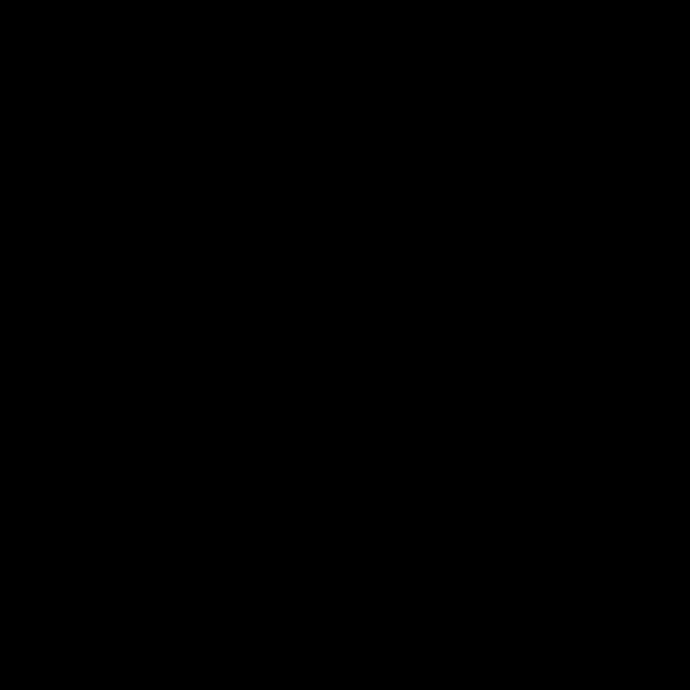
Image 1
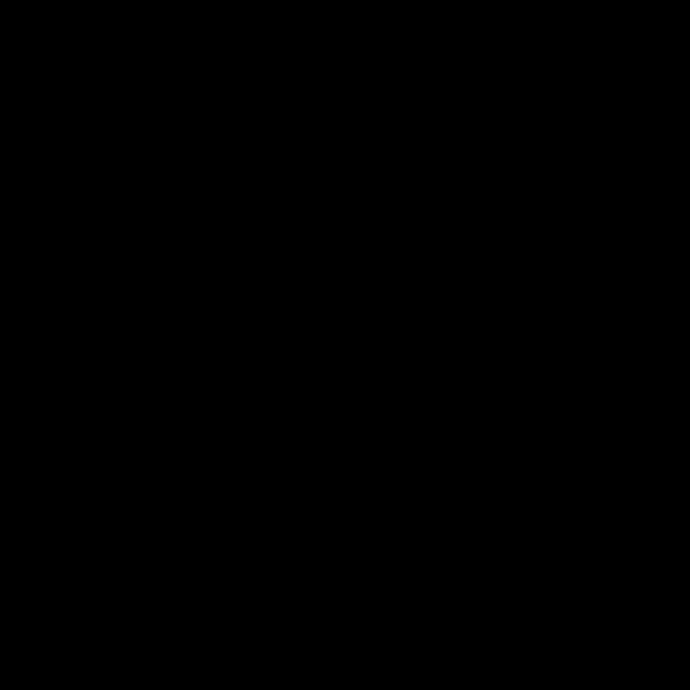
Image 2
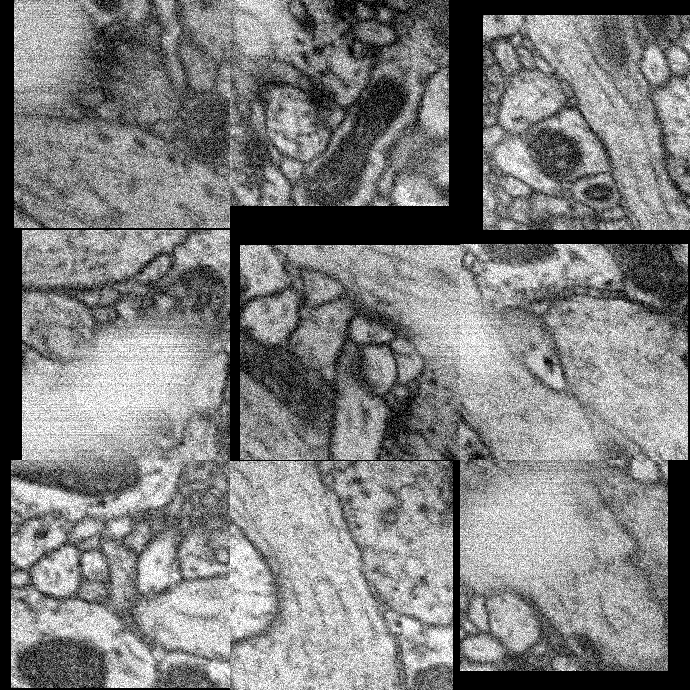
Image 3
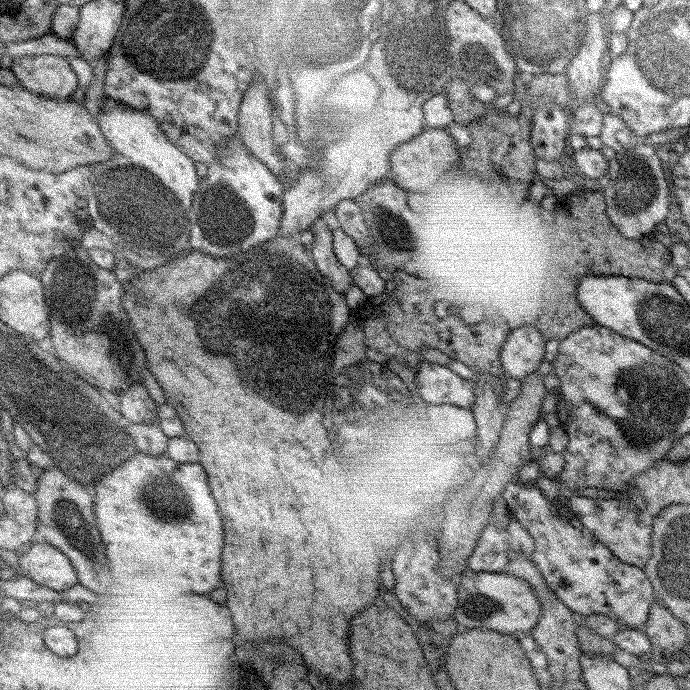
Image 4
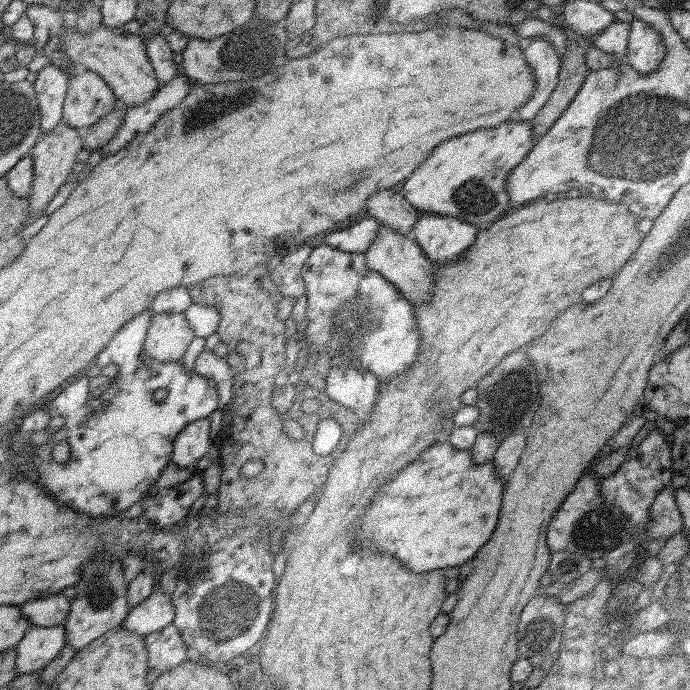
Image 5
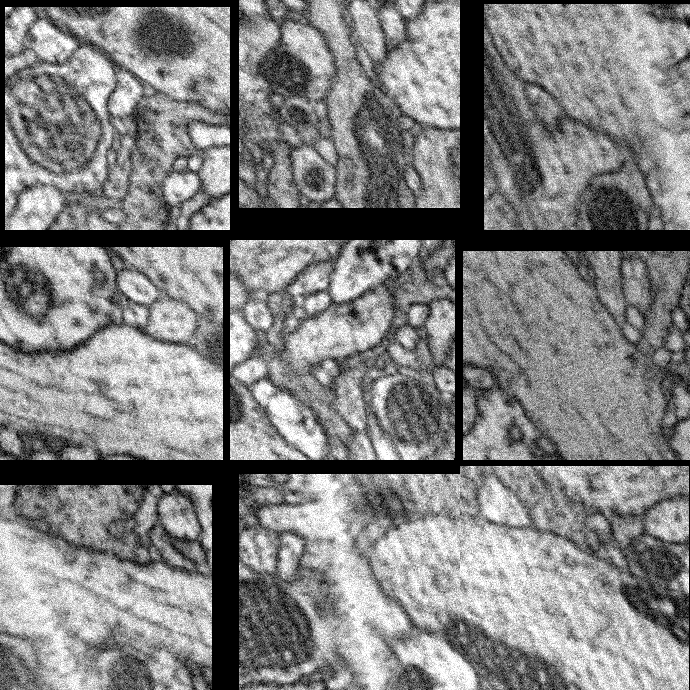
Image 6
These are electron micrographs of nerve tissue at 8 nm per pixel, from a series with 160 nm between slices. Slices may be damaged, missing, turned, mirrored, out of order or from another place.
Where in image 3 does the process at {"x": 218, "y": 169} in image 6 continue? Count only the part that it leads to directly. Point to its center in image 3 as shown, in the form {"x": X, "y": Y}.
{"x": 514, "y": 621}

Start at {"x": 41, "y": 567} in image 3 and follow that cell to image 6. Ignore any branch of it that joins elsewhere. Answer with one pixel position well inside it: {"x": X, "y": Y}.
{"x": 260, "y": 547}

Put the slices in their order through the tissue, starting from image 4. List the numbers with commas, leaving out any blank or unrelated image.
4, 3, 5, 6

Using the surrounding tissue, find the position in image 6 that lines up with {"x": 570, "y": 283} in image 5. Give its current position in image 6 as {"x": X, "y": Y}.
{"x": 562, "y": 80}

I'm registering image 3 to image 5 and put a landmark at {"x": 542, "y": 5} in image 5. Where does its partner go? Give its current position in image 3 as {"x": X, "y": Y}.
{"x": 161, "y": 540}

